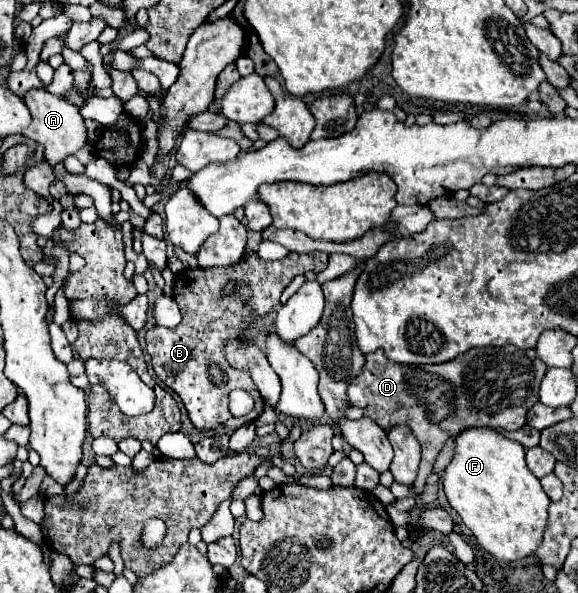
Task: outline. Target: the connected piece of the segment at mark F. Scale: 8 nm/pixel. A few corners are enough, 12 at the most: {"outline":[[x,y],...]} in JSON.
{"outline":[[465,429],[449,505],[499,561],[533,555],[549,497],[525,447]]}

